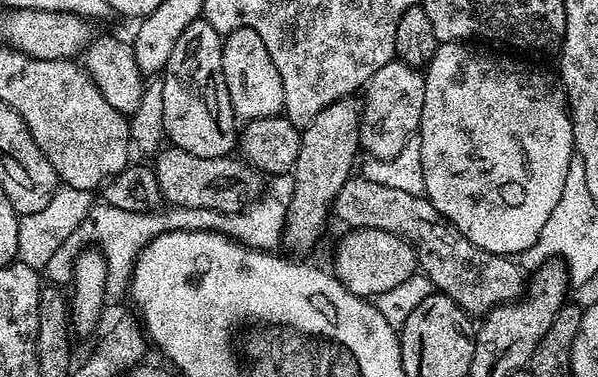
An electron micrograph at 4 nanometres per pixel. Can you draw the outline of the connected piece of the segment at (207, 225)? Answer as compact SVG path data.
M262 197L250 207L235 213L219 213L219 209L187 209L172 205L147 213L127 213L127 209L115 209L115 205L97 201L93 203L87 217L83 217L83 224L63 241L63 245L59 245L58 252L43 268L43 275L50 284L60 287L70 284L73 280L74 261L77 260L79 252L98 247L105 254L107 261L105 294L110 300L124 300L129 290L129 279L133 275L133 266L137 263L143 248L155 241L155 237L168 231L218 231L220 235L230 235L238 243L244 243L252 250L272 252L277 246L282 246L286 210L286 204L282 200L280 203L279 200L268 197Z

